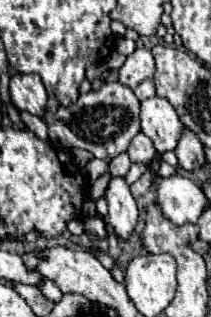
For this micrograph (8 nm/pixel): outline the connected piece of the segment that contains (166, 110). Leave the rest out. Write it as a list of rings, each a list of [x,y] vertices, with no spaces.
[[[153,96],[141,102],[141,130],[153,140],[157,152],[163,154],[175,150],[185,126],[165,98]]]

